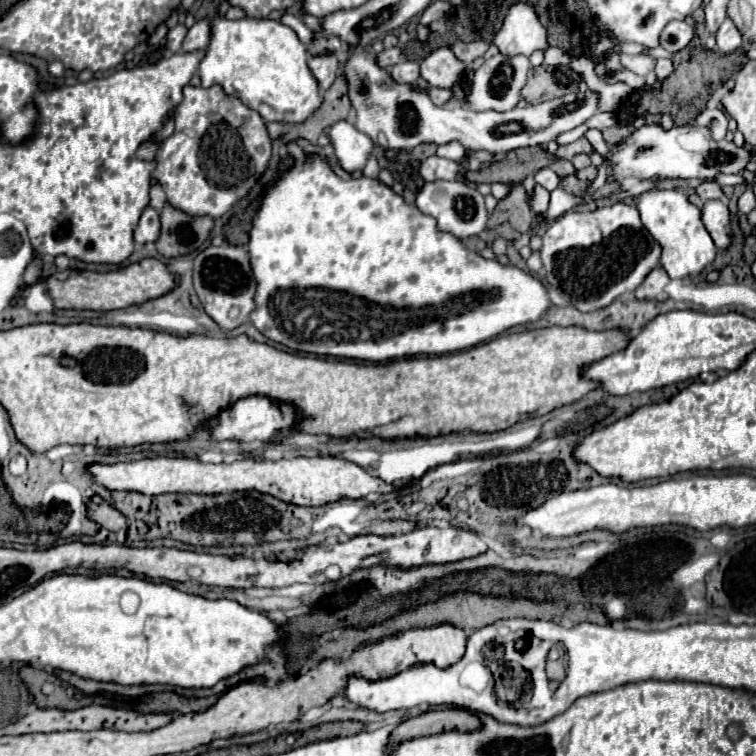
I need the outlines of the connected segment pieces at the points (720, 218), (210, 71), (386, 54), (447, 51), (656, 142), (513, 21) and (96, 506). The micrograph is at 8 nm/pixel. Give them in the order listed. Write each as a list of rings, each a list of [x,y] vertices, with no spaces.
[[[722,199],[716,201],[706,201],[704,207],[700,209],[700,219],[710,233],[714,245],[718,249],[726,249],[730,245],[730,215],[728,207]]]
[[[216,17],[212,25],[212,39],[206,49],[206,55],[200,63],[200,79],[202,87],[222,85],[222,89],[228,95],[238,97],[244,105],[258,111],[264,121],[276,121],[276,123],[304,123],[310,119],[322,105],[322,93],[318,87],[318,81],[314,79],[312,71],[306,65],[306,45],[300,43],[296,33],[274,19],[238,19],[230,21],[224,17]]]
[[[392,47],[392,49],[384,49],[380,55],[378,55],[378,63],[382,63],[382,67],[392,67],[400,61],[402,57],[402,49],[400,47]]]
[[[440,47],[420,63],[420,69],[420,77],[426,79],[432,87],[452,89],[468,67],[460,59],[456,59],[450,47]]]
[[[644,125],[630,133],[630,137],[620,147],[610,147],[612,151],[612,171],[608,179],[624,181],[628,177],[650,179],[658,175],[660,179],[714,179],[718,173],[742,175],[752,159],[752,151],[736,147],[732,141],[714,141],[706,127],[672,127],[670,131],[662,125]]]
[[[516,3],[510,7],[502,29],[494,37],[494,45],[502,55],[526,55],[534,51],[544,51],[548,47],[546,29],[536,17],[536,11],[526,3]]]
[[[106,501],[88,503],[88,517],[92,521],[96,521],[98,525],[106,527],[108,531],[120,531],[120,529],[128,527],[126,519],[112,505],[108,505]]]

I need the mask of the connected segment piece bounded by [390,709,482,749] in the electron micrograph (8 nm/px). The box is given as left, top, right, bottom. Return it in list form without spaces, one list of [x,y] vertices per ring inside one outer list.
[[[466,709],[428,711],[400,723],[390,733],[390,749],[394,749],[402,741],[416,739],[416,737],[428,737],[446,731],[476,731],[476,729],[482,729],[482,721],[478,719],[478,715]]]

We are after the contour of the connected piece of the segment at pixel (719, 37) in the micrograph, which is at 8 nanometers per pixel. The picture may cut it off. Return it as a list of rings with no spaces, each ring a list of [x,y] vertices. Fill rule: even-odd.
[[[726,19],[720,25],[720,29],[716,31],[716,47],[718,47],[718,53],[730,55],[740,45],[742,45],[742,35],[738,35],[738,29],[734,27],[734,23],[730,23],[730,19]]]

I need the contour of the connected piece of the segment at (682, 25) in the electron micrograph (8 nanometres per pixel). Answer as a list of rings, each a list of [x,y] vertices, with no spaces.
[[[670,21],[660,37],[660,45],[670,51],[678,53],[682,51],[690,41],[694,39],[694,29],[686,21]]]

